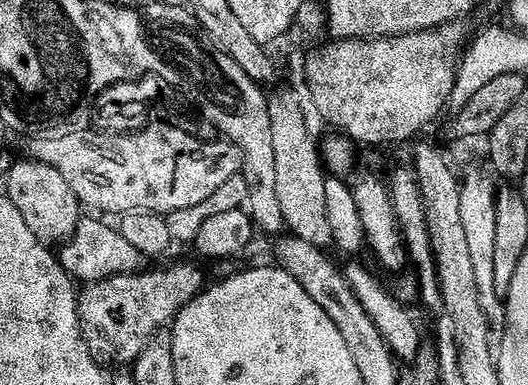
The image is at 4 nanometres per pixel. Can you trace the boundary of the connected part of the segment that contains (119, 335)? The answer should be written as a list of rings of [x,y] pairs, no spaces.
[[[174,266],[171,270],[164,271],[163,274],[139,272],[137,274],[117,275],[115,278],[103,280],[103,282],[89,283],[81,291],[78,300],[78,319],[82,321],[82,334],[90,343],[91,351],[103,363],[119,362],[122,366],[128,365],[127,367],[137,363],[143,357],[147,347],[151,345],[150,337],[161,326],[169,327],[178,317],[179,310],[186,303],[191,302],[193,298],[198,297],[202,284],[191,272],[192,270],[188,266]]]

